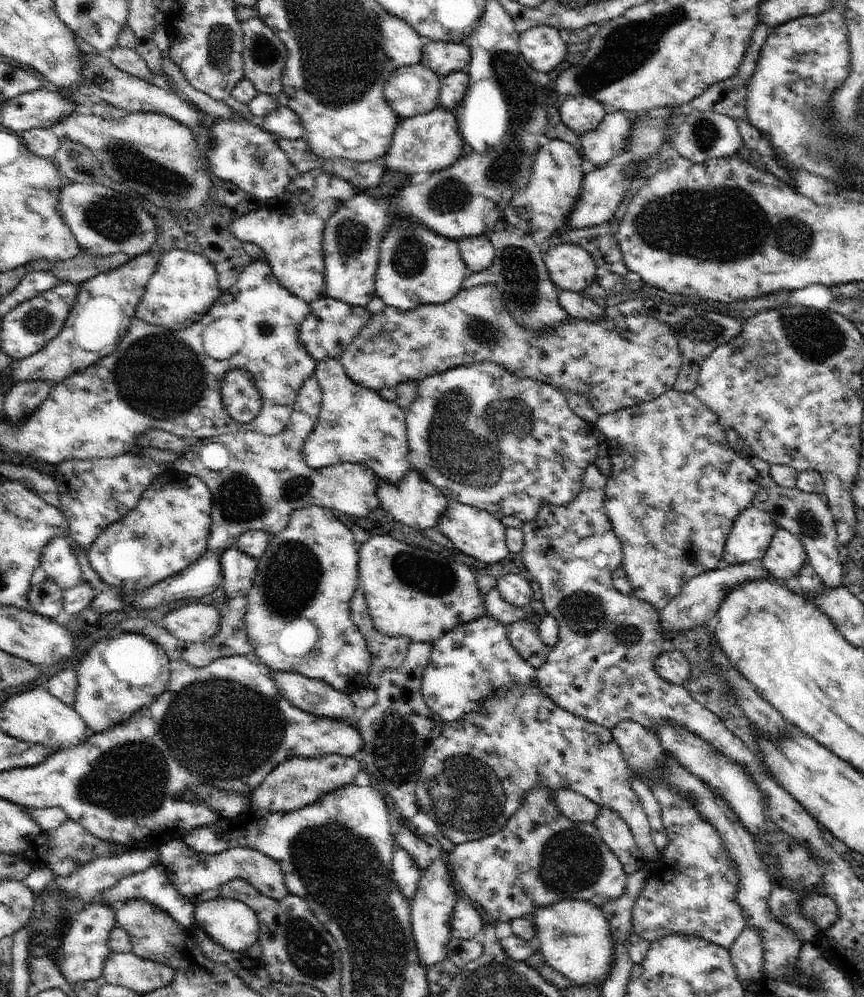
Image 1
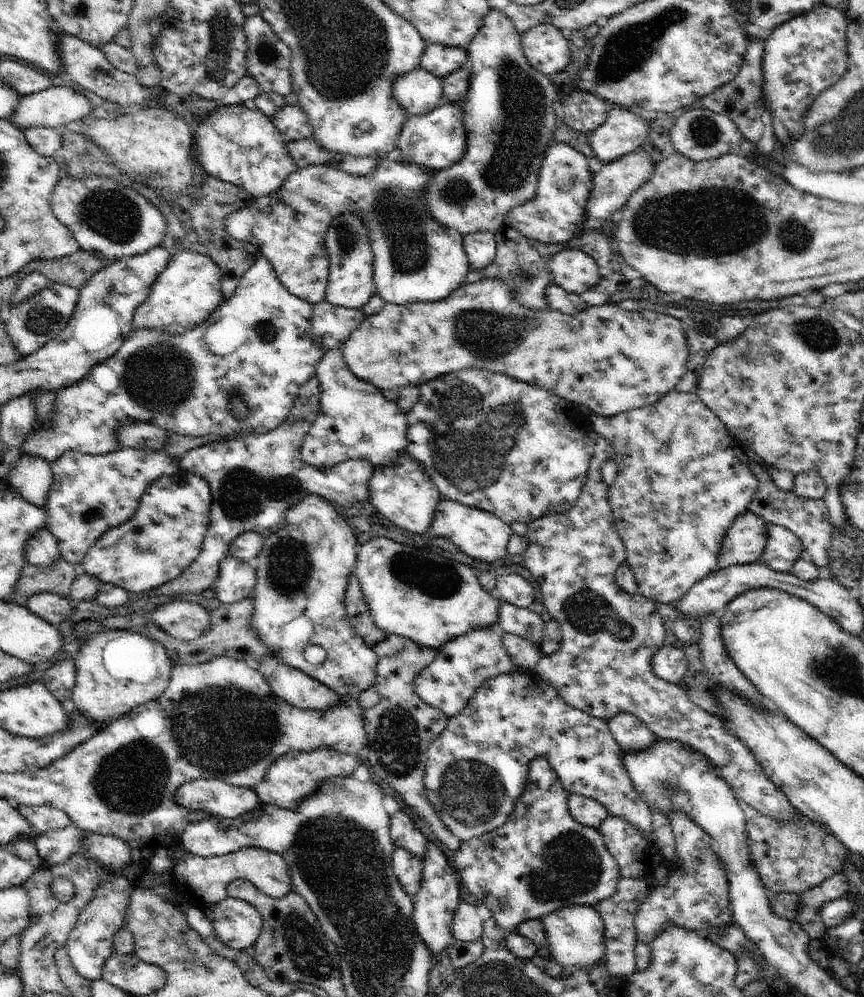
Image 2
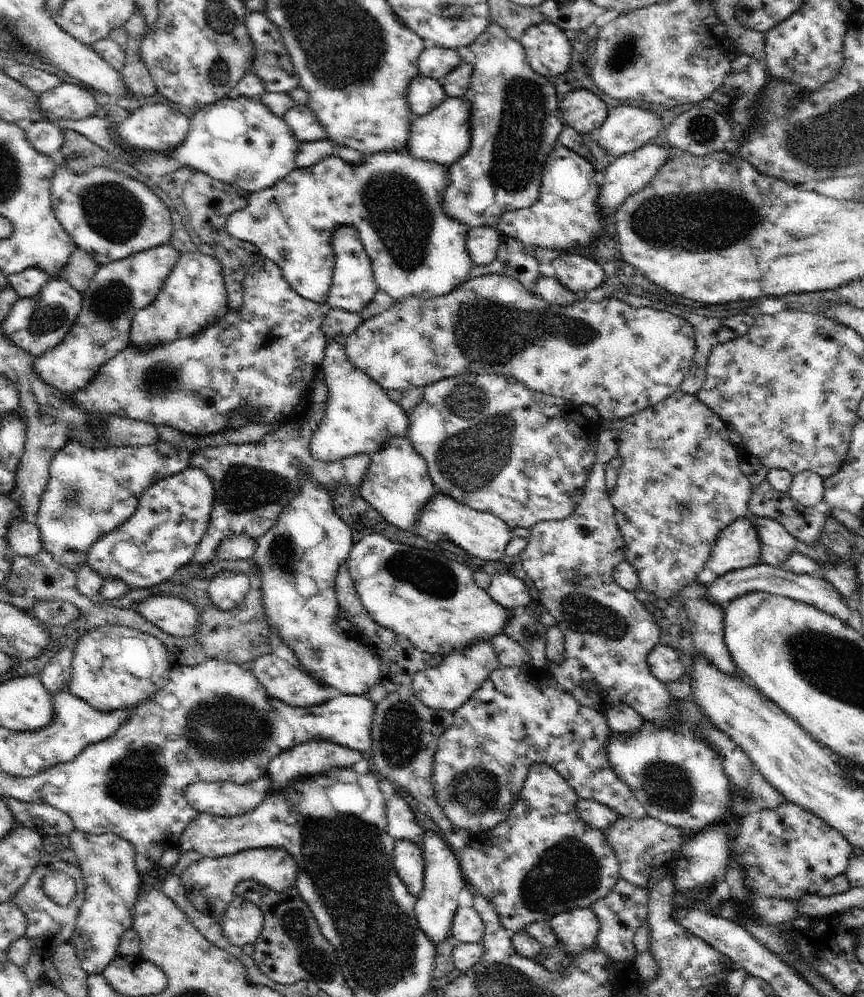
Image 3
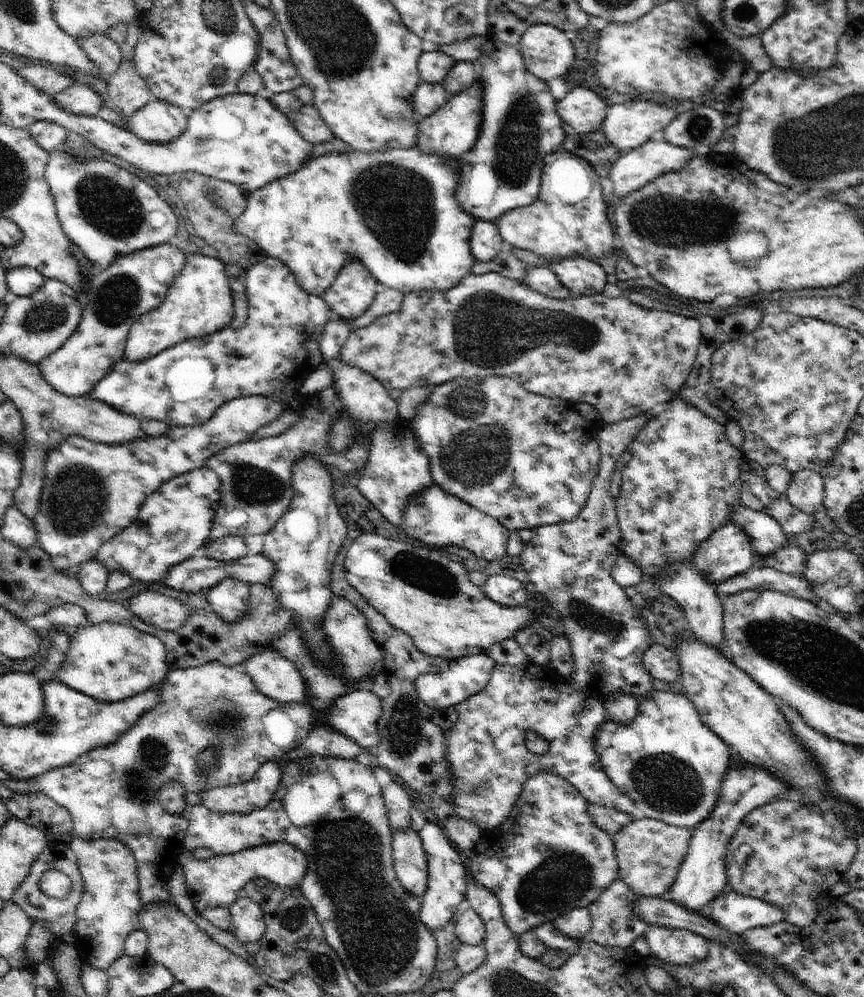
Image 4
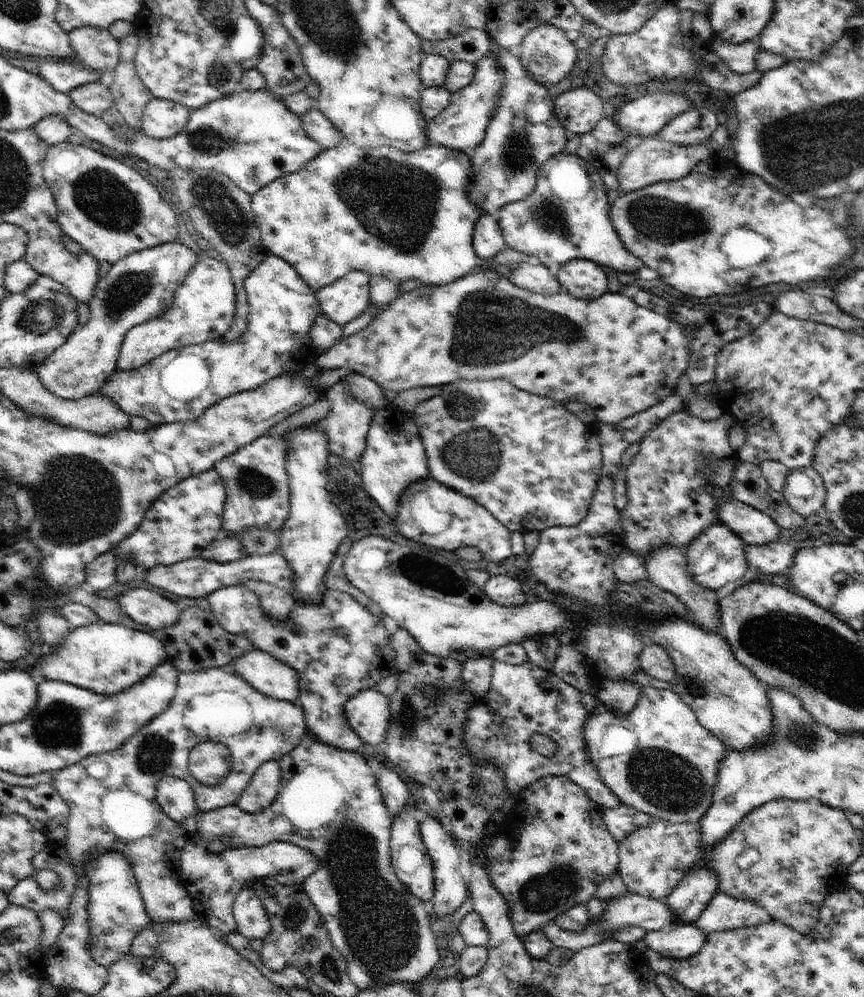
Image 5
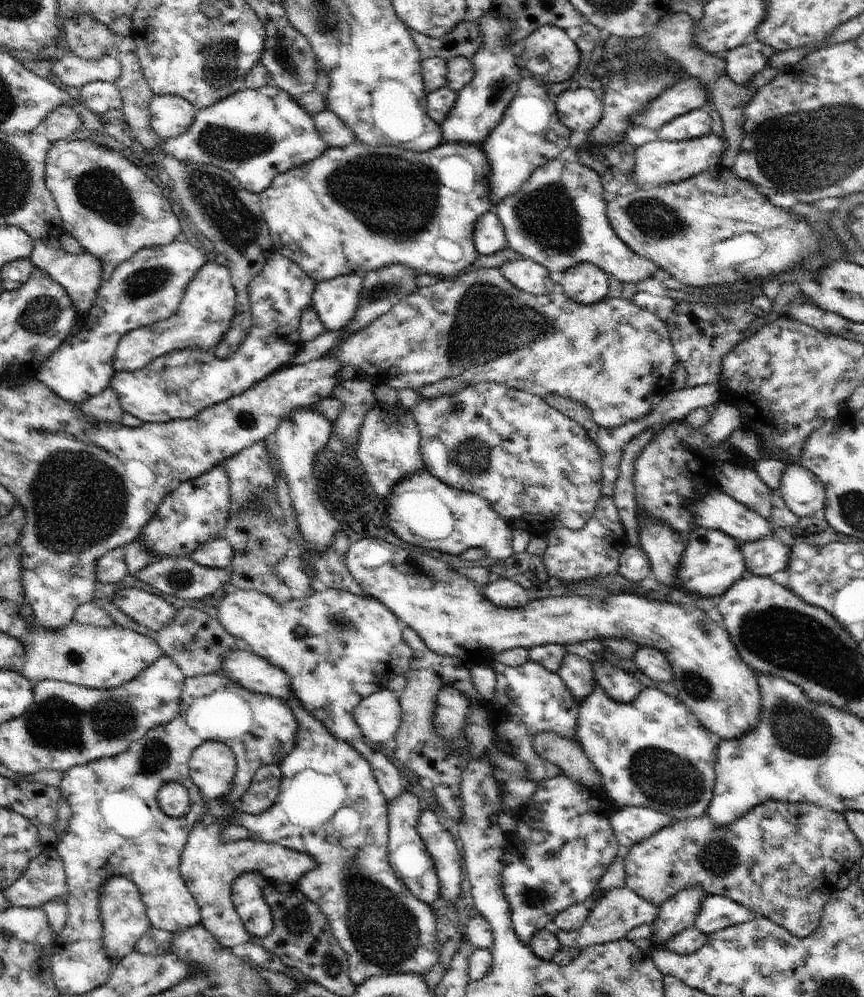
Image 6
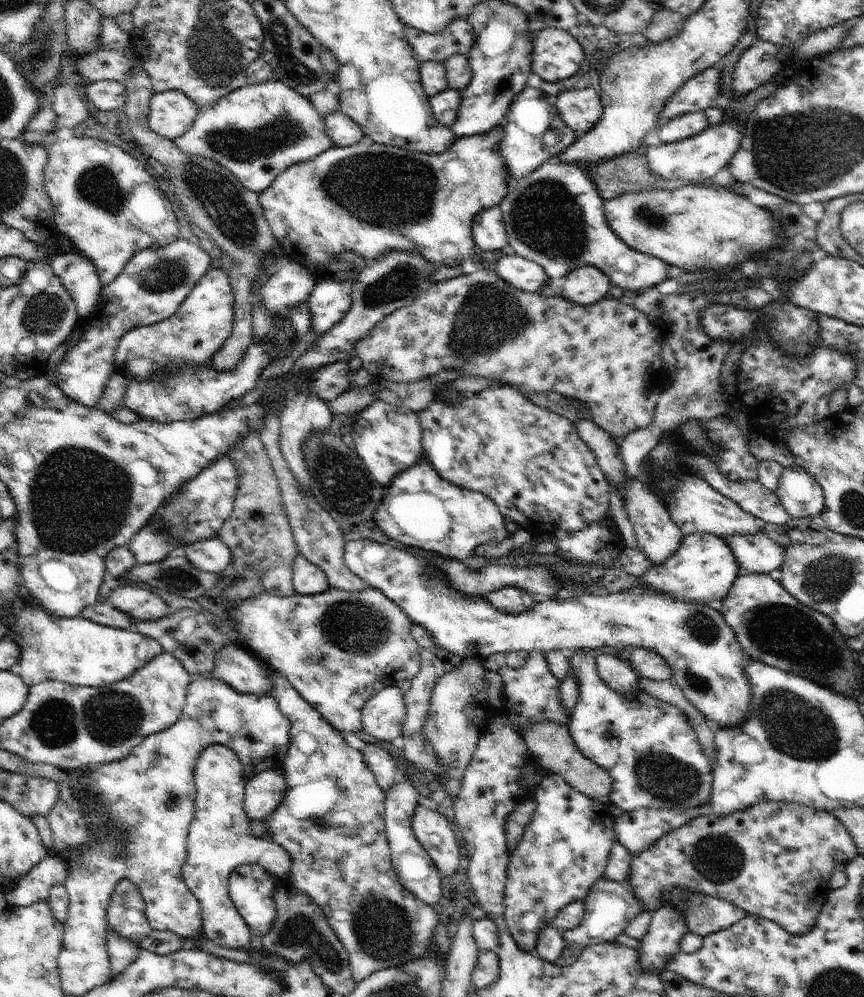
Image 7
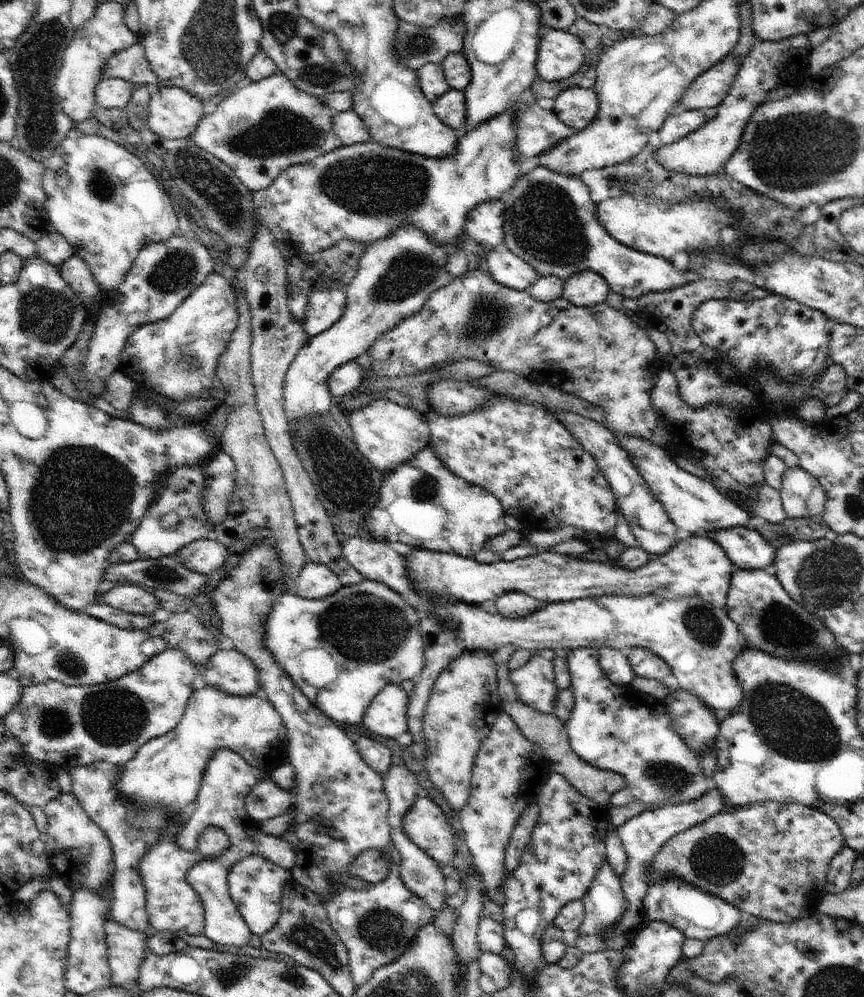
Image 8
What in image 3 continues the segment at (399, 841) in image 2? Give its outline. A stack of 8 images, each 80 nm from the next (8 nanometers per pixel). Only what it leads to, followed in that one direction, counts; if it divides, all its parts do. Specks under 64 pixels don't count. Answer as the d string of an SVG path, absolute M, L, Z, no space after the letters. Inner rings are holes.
M396 791L385 803L387 814L387 833L396 840L411 840L421 848L425 830L418 825L414 812Z

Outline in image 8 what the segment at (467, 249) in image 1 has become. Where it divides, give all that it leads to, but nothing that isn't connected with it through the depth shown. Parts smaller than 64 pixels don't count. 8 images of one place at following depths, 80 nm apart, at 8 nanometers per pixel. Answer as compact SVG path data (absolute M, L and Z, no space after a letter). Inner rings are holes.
M504 199L478 204L466 218L465 232L478 244L495 249L505 242Z

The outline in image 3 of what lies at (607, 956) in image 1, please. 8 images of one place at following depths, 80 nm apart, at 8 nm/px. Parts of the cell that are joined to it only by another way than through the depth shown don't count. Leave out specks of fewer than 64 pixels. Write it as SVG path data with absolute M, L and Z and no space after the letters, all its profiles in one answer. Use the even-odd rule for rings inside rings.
M578 907L554 915L549 923L571 958L597 944L599 922L591 907Z

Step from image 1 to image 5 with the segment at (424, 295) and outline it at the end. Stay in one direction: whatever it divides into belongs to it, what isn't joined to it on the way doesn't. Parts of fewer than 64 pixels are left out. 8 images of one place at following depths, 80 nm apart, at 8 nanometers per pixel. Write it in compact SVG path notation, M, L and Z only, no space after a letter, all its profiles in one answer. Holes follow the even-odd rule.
M345 141L342 146L326 149L304 164L302 168L290 175L280 176L277 180L270 182L264 186L262 190L258 190L252 195L252 203L250 210L254 214L255 231L260 233L260 238L270 255L276 255L288 264L292 264L294 269L302 280L314 290L315 293L326 288L330 284L338 281L342 276L346 276L352 270L360 270L372 276L386 276L386 278L398 278L400 282L408 280L419 280L424 286L446 286L452 284L456 280L460 280L462 276L467 276L474 272L476 268L484 262L476 256L473 248L474 230L477 221L482 217L482 208L474 202L468 200L470 192L463 184L472 180L472 166L470 166L470 157L460 150L450 150L444 146L432 146L416 150L415 152L401 152L393 147L380 147L372 150L364 148L356 148L355 144Z

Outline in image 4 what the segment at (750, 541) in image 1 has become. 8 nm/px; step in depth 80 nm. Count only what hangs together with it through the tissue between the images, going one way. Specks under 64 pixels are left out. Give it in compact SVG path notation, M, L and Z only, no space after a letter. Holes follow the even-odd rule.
M728 522L722 528L718 528L706 542L698 544L698 552L695 552L693 562L696 572L708 583L716 586L738 574L748 572L756 562L756 554L750 536L747 536L742 528L738 528L738 524Z

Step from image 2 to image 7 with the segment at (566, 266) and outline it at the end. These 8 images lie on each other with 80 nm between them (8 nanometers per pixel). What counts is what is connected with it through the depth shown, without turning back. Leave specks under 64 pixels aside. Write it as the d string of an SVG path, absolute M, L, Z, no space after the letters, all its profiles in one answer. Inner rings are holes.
M585 265L566 276L561 296L573 304L589 306L603 300L610 288L608 276L604 272Z

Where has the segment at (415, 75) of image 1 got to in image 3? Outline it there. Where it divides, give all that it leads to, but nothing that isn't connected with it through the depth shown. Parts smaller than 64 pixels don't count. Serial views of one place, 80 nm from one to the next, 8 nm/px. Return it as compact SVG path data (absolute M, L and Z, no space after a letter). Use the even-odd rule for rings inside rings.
M415 76L410 83L406 100L414 116L424 116L439 107L448 98L439 80Z

